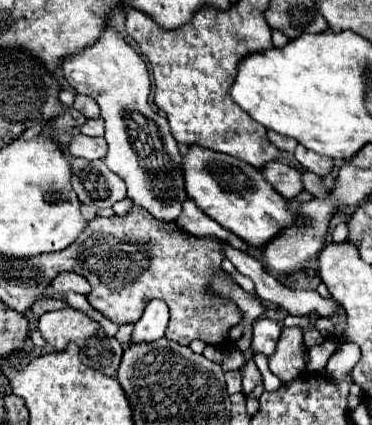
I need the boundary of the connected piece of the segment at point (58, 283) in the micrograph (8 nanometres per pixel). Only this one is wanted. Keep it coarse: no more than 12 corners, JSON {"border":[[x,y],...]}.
{"border":[[59,272],[53,288],[61,294],[91,292],[91,284],[77,272]]}

